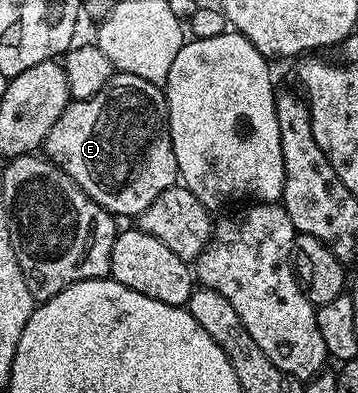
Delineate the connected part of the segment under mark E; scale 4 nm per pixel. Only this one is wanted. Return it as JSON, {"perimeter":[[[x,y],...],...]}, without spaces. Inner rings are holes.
{"perimeter":[[[112,74],[111,80],[93,97],[68,103],[65,113],[57,119],[57,125],[53,125],[47,134],[45,155],[69,177],[73,177],[76,185],[112,216],[142,215],[157,201],[157,197],[161,197],[163,191],[176,186],[179,179],[164,88],[145,81],[145,77]]]}

